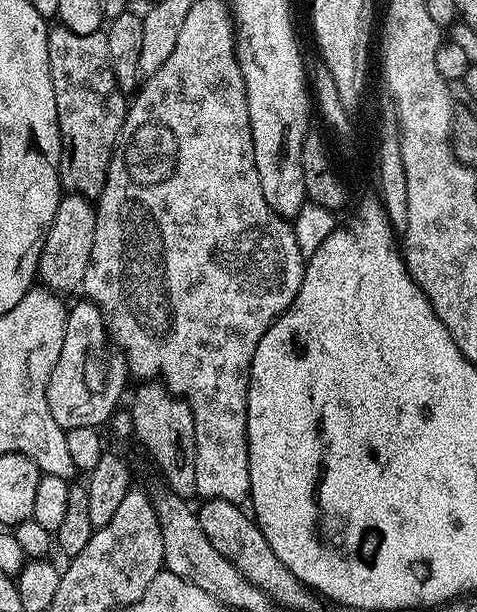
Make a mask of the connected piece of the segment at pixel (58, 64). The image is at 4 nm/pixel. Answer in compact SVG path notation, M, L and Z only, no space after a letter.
M52 26L48 30L46 50L50 66L50 82L54 82L54 102L60 131L61 189L65 193L99 198L106 186L108 163L116 149L116 140L120 137L124 116L128 113L126 93L116 85L114 70L110 66L110 46L107 35L103 31L94 34L74 34L74 30Z

